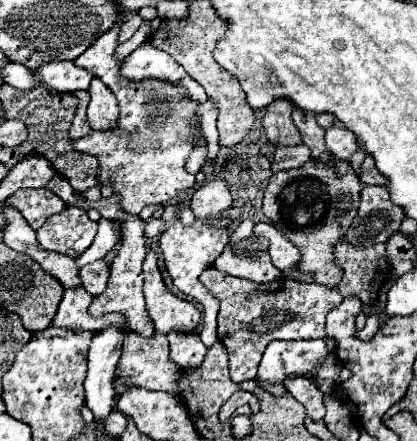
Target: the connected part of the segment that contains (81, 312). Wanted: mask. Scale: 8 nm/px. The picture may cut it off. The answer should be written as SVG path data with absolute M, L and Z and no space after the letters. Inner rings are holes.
M83 285L65 289L63 301L59 303L57 315L51 321L53 327L65 327L73 331L99 331L103 327L125 327L121 313L109 313L103 317L91 317L88 307L93 296L83 289Z

